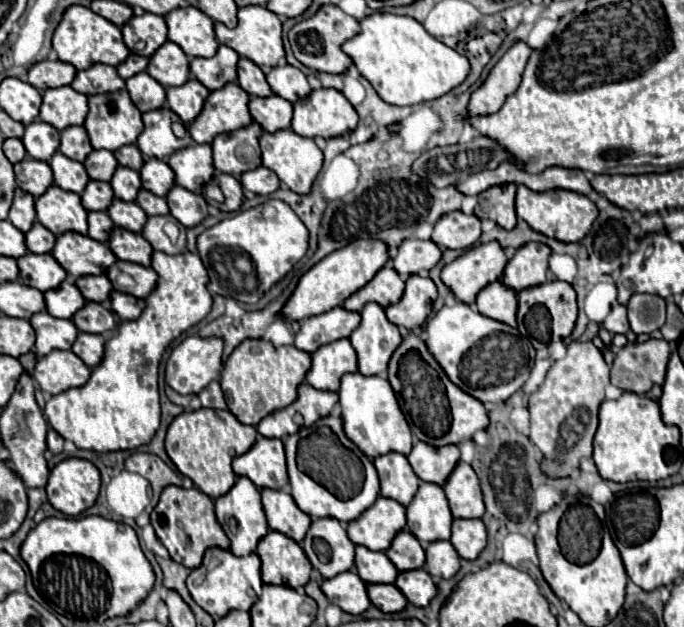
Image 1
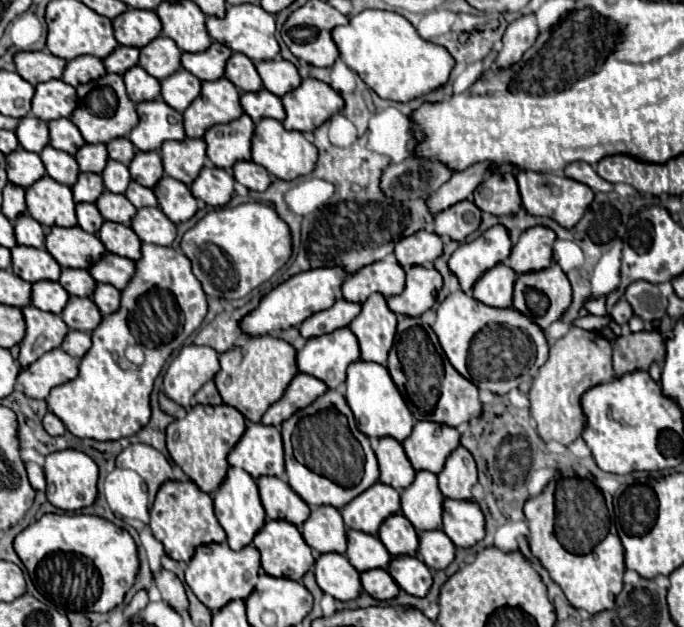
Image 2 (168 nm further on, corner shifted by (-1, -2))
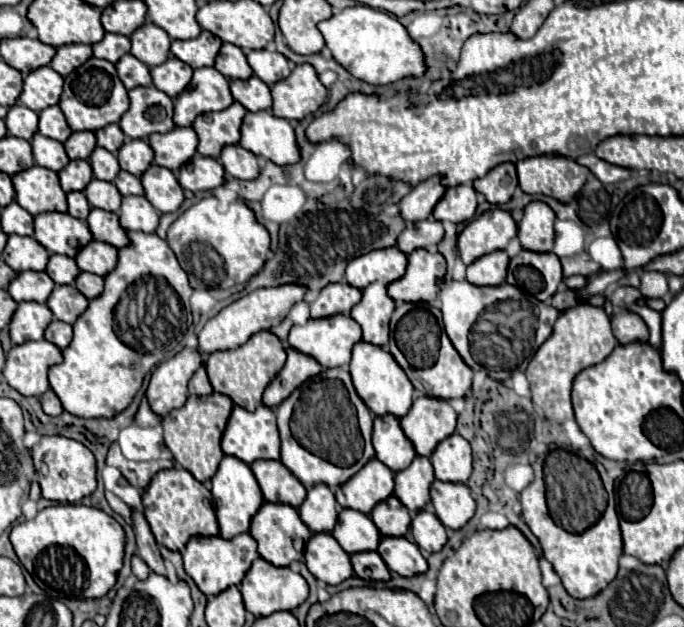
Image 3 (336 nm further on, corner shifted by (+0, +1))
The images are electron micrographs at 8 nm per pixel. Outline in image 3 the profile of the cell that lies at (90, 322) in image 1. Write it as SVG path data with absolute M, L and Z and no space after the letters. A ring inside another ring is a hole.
M55 286L47 298L47 306L53 312L53 318L67 324L73 324L83 314L87 304L89 300L75 286Z

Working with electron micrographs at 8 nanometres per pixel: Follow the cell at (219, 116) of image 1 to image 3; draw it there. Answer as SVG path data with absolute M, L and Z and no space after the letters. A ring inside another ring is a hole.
M197 68L189 86L175 98L173 122L177 126L191 126L195 116L225 110L231 102L229 80L215 68Z

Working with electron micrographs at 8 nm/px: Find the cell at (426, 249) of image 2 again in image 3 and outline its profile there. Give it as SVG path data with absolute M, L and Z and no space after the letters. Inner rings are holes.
M427 218L415 224L409 224L399 240L397 246L399 250L403 250L405 254L411 254L417 248L427 248L427 250L435 250L435 246L443 240L443 224L437 222L435 218Z

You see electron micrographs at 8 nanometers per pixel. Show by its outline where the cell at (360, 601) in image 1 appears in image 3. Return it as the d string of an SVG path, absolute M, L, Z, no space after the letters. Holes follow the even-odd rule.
M313 534L305 544L305 564L309 572L325 584L341 584L353 576L351 558L341 550L339 542L331 534Z

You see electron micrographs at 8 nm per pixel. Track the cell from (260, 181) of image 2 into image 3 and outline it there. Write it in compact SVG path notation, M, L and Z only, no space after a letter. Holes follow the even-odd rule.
M239 144L237 146L225 146L225 150L221 150L221 154L219 154L219 162L223 164L225 172L231 174L233 178L253 180L259 176L257 158L249 150L241 148Z

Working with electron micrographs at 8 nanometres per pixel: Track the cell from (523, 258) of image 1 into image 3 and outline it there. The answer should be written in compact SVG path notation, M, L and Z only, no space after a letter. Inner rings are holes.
M539 200L529 202L525 206L523 220L519 222L521 246L533 252L551 252L553 222L555 222L555 212L545 202Z

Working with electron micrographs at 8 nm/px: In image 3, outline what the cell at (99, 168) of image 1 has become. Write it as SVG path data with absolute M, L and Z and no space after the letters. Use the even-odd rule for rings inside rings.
M81 130L81 132L73 132L65 142L65 152L71 160L75 158L81 158L81 160L87 160L89 154L93 152L93 148L97 146L97 140L95 140L95 134L89 132L89 130Z

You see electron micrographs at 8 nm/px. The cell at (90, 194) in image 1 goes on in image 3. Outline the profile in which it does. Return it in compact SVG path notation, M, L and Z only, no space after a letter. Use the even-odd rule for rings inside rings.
M69 160L69 164L59 172L59 182L65 192L85 190L91 178L93 178L93 172L87 160Z

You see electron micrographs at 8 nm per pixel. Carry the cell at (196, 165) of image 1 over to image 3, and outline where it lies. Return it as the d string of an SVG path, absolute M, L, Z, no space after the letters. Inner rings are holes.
M175 126L165 134L151 134L149 146L153 148L153 162L157 166L179 172L179 168L189 162L197 150L197 134L193 128Z

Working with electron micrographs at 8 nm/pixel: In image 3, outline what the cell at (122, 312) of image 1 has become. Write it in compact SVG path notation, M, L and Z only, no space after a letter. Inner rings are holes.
M79 272L77 274L77 282L73 282L75 288L85 296L85 298L95 298L103 292L103 278L97 274L89 274L89 272Z

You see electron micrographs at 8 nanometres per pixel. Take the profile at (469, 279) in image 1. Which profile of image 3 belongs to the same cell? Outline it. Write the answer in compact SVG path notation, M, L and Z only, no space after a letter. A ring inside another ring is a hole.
M493 208L471 220L459 234L459 254L465 264L475 262L483 254L507 248L509 240L517 236L517 224L511 212Z

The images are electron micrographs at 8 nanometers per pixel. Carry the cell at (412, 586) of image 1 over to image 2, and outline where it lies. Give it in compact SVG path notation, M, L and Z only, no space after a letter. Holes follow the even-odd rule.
M394 557L388 573L400 589L414 597L426 597L432 587L432 573L418 557Z

